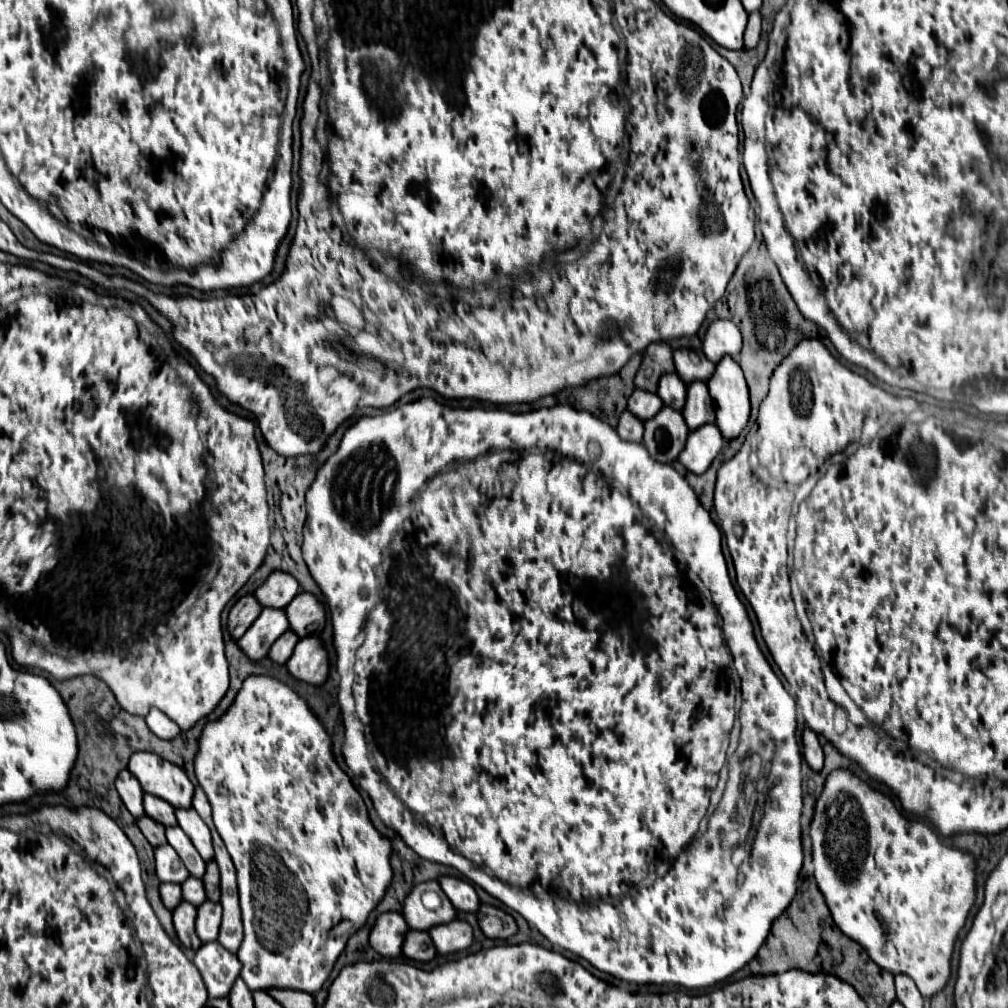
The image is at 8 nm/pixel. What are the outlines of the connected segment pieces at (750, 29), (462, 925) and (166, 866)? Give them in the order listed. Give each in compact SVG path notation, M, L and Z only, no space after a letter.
M752 12L748 16L748 26L744 32L744 48L756 48L756 44L760 40L760 22L762 22L762 18L758 16L758 12Z
M452 920L448 924L438 924L428 930L436 952L446 956L454 952L462 952L472 944L472 928L462 920Z
M170 844L158 846L154 850L154 856L156 856L156 874L158 874L160 882L182 884L182 880L186 880L186 876L190 876L186 866L182 864L182 860L178 858L178 854L174 852L174 848Z

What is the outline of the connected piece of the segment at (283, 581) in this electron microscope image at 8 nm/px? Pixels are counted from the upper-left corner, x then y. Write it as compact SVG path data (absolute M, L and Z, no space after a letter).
M288 572L270 574L268 580L254 592L256 600L264 608L286 608L294 596L300 592L300 584Z

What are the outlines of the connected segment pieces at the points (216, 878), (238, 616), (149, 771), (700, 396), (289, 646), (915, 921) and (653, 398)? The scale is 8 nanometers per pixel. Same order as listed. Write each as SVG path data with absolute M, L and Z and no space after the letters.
M214 860L208 862L206 874L202 876L202 882L206 888L206 898L220 902L220 872L218 872L218 864Z
M252 594L240 598L228 616L228 632L234 640L240 640L244 636L244 632L254 624L254 620L258 618L258 614L262 612L262 608L258 608L258 602L254 600Z
M136 752L128 770L138 778L144 792L154 794L174 808L192 808L194 784L176 764L152 754L152 752Z
M704 382L688 386L682 416L684 416L684 422L686 422L690 432L700 428L700 426L704 426L704 424L714 422L714 406L712 406L710 394L706 392Z
M284 632L284 634L274 642L274 646L270 648L268 658L270 658L272 662L276 662L276 664L286 664L288 658L292 656L292 650L294 650L296 642L298 642L298 636L294 636L294 632Z
M838 768L838 770L828 774L824 790L822 790L820 798L816 800L814 818L812 818L812 824L810 824L810 836L812 836L814 878L816 878L818 890L824 894L826 906L830 910L830 916L832 916L836 928L844 936L848 936L854 942L858 942L882 970L892 972L892 974L910 976L924 998L932 998L934 994L942 992L946 982L950 980L950 960L952 960L952 952L954 952L954 936L958 938L958 932L962 930L962 926L964 926L964 922L968 918L968 912L970 912L970 908L972 908L972 904L976 900L976 864L974 864L976 858L972 854L964 852L964 850L958 850L958 848L942 844L942 840L936 836L934 830L930 830L930 826L926 826L920 820L908 820L906 816L902 816L892 798L888 798L882 792L874 790L872 786L868 786L864 780L860 780L856 774L852 774L846 768Z
M634 390L632 396L628 398L628 412L632 412L634 416L638 416L638 420L642 420L642 422L654 418L654 414L660 408L662 408L662 402L658 400L656 394L650 394L650 392Z

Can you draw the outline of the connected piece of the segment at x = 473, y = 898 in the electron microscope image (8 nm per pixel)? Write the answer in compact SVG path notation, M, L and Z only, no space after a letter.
M440 876L438 884L458 912L476 912L478 910L480 900L470 882L454 878L454 876Z

